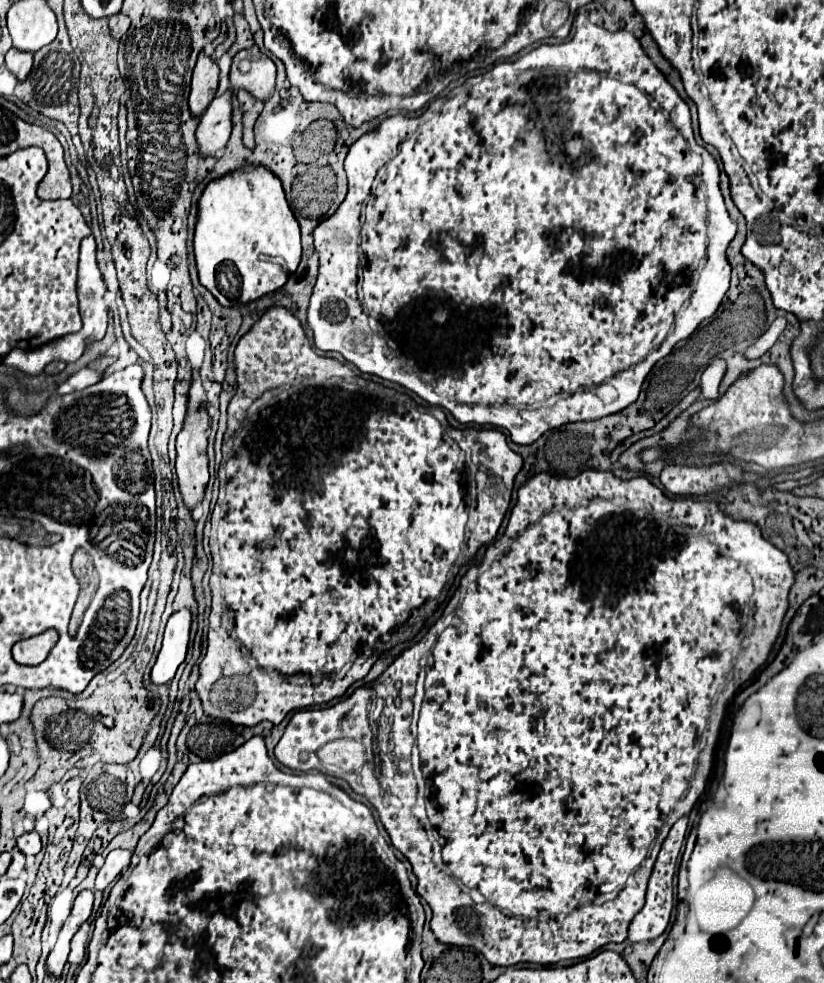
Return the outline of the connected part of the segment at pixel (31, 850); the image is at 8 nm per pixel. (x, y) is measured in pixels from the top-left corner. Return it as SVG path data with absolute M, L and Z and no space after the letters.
M28 831L18 837L18 849L24 855L36 855L40 851L40 835L36 831Z

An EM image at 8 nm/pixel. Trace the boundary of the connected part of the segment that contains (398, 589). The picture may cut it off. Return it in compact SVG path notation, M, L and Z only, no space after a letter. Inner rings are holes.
M270 307L252 325L252 329L240 337L234 351L238 391L227 408L228 421L224 437L230 437L230 439L224 441L226 461L222 461L228 481L224 489L226 495L216 505L212 515L212 531L210 531L212 611L208 617L210 619L208 649L200 663L200 677L196 681L196 693L202 701L204 713L216 719L226 719L234 725L258 725L260 721L272 721L278 725L286 717L286 713L290 713L292 709L304 709L306 705L328 703L334 697L344 695L352 683L364 679L370 667L378 661L378 657L384 651L392 649L396 643L412 641L424 627L424 623L414 623L418 609L428 599L438 599L438 595L442 593L446 585L452 565L458 561L459 555L466 547L467 523L471 522L472 516L476 516L476 521L468 535L468 555L474 557L482 545L492 543L496 539L504 513L510 505L514 477L522 469L522 457L508 447L506 435L502 431L455 429L449 425L448 421L447 426L443 426L443 417L446 417L443 411L438 411L435 407L418 405L414 400L423 400L420 396L413 399L406 393L400 393L396 389L364 379L362 374L367 373L362 373L336 351L331 351L330 354L329 351L316 349L313 345L312 331L308 325L302 327L300 322L286 307ZM254 399L258 401L258 405L252 405ZM476 481L478 481L478 507L476 507Z

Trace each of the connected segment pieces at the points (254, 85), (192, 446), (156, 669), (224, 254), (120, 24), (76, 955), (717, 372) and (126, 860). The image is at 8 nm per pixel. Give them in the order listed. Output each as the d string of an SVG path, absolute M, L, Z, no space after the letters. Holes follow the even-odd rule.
M256 45L250 49L242 49L240 53L236 53L236 57L232 61L230 83L232 83L234 91L246 89L258 101L268 101L274 91L274 83L276 83L276 65ZM242 59L248 59L252 63L250 71L246 71L246 73L242 73L238 69Z
M192 411L186 415L184 429L180 431L176 439L176 475L178 475L178 487L184 499L184 505L194 511L194 507L204 499L206 483L208 483L208 457L206 457L206 429L210 425L210 417L206 411Z
M190 611L172 613L166 623L162 649L150 673L150 681L154 685L166 685L174 679L176 669L186 657L188 635L190 635Z
M242 165L236 171L230 171L214 181L210 181L202 197L198 201L198 219L196 219L196 229L194 229L194 257L196 257L196 267L200 275L200 283L212 291L212 295L224 305L230 307L234 303L224 303L224 293L220 291L216 283L216 269L224 261L232 261L238 267L238 273L242 275L242 293L238 303L250 303L270 291L280 289L288 275L296 271L300 263L300 227L298 221L284 197L284 189L280 179L268 167L262 165Z
M124 13L114 15L114 17L110 19L110 33L112 33L114 39L120 39L120 37L128 31L128 27L130 27L130 19L128 19Z
M88 925L80 927L80 931L72 937L68 963L82 963L82 959L86 955L86 939L88 939Z
M712 359L710 365L704 369L702 373L702 399L716 399L718 397L718 385L724 377L724 371L726 371L726 361L724 359Z
M126 849L110 851L106 857L106 863L98 871L94 891L104 891L114 881L114 877L120 875L130 865L130 855L132 855L132 851L126 851Z

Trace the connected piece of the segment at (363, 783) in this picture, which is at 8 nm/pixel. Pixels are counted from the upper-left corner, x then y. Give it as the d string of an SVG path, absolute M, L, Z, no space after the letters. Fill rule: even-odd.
M588 469L588 471L584 471L584 473L580 473L580 475L576 475L576 477L572 477L572 479L566 479L566 477L564 477L564 479L556 479L556 477L552 477L552 475L548 475L548 473L540 473L540 475L536 475L536 477L532 477L532 479L530 479L530 481L528 481L528 483L526 483L526 485L522 485L522 487L520 487L520 489L518 489L518 499L516 499L516 505L514 505L514 509L512 509L512 513L510 513L510 519L508 519L508 527L506 527L506 533L504 533L504 535L502 535L502 537L500 537L500 539L498 539L498 541L496 541L496 543L494 543L494 545L492 545L492 547L490 547L490 551L488 551L488 555L486 555L486 559L492 559L492 565L490 565L490 567L488 567L488 569L486 569L486 571L484 571L484 573L480 573L480 571L479 571L479 570L478 570L478 567L477 567L477 566L478 566L478 564L479 564L479 563L476 563L476 564L474 564L474 565L473 565L473 566L472 566L472 567L471 567L471 568L470 568L470 569L469 569L469 570L468 570L468 571L467 571L467 573L466 573L466 574L465 574L465 575L466 575L466 577L465 577L465 579L463 579L463 580L461 580L461 582L460 582L460 585L459 585L459 588L458 588L458 590L457 590L457 592L456 592L456 594L455 594L455 595L454 595L454 596L453 596L453 597L452 597L452 599L451 599L451 600L450 600L450 603L449 603L449 604L448 604L448 605L447 605L447 606L452 606L452 607L454 607L454 606L458 606L458 609L456 609L456 613L454 613L454 619L452 619L452 623L450 623L450 625L448 625L448 627L446 627L446 629L444 629L444 631L442 631L442 633L440 633L440 637L439 637L439 633L435 633L435 632L434 632L434 631L433 631L433 630L430 630L430 631L429 631L429 630L428 630L428 633L426 633L426 635L425 635L425 636L424 636L424 638L423 638L423 639L422 639L422 640L421 640L421 641L419 641L419 642L418 642L418 643L416 643L416 644L414 644L414 645L412 645L412 646L411 646L411 647L409 647L409 648L407 648L407 649L406 649L406 650L404 650L404 651L403 651L403 652L402 652L402 653L401 653L401 654L400 654L400 655L399 655L399 656L398 656L398 659L395 659L395 660L394 660L394 662L393 662L393 663L392 663L392 664L391 664L391 665L390 665L390 667L388 667L388 669L386 669L386 670L385 670L385 671L384 671L384 672L383 672L383 673L382 673L382 674L381 674L381 675L380 675L380 677L378 677L378 679L376 679L376 681L372 681L372 683L370 683L370 684L368 684L368 685L364 685L364 686L362 686L362 687L359 687L359 688L357 688L357 689L356 689L356 690L355 690L355 691L354 691L354 692L353 692L353 694L352 694L352 695L350 695L350 696L349 696L349 697L348 697L348 699L344 699L344 701L340 701L340 703L336 703L336 705L332 705L332 707L326 707L326 709L308 709L308 711L298 711L298 713L294 713L294 717L292 717L292 719L290 719L290 723L288 723L288 727L286 727L286 731L284 731L284 735L282 735L282 739L280 739L280 741L278 741L278 745L276 745L276 749L274 749L274 755L276 755L276 759L278 759L278 761L280 761L280 763L282 763L282 765L286 765L286 767L290 767L290 769L294 769L294 771L310 771L310 769L316 769L316 771L320 771L320 772L321 772L321 773L323 773L323 774L326 774L326 775L329 775L329 776L333 776L333 777L337 777L337 778L342 778L342 779L346 779L346 781L348 781L348 783L350 783L350 785L352 785L352 789L354 789L354 791L356 791L356 793L360 793L360 795L364 795L364 797L366 797L366 799L368 799L368 801L369 801L369 802L370 802L370 805L374 805L374 809L376 809L376 811L378 811L378 815L380 815L380 821L382 821L382 825L384 825L384 827L386 827L386 831L388 831L388 835L390 835L390 841L392 841L392 845L394 845L394 847L396 847L396 849L400 849L400 851L402 851L402 853L404 853L404 857L406 857L406 859L408 859L408 861L410 861L410 863L412 863L412 867L414 867L414 873L416 873L416 877L418 877L418 889L416 889L416 891L418 891L418 893L420 893L420 895L422 895L422 897L424 897L424 901L426 901L426 903L428 903L428 905L430 905L430 909L432 909L432 913L434 913L434 915L432 915L432 921L430 921L430 927L432 927L432 931L434 931L434 937L436 937L436 939L438 939L438 941L440 941L440 943L444 943L444 945L456 945L456 947L472 947L472 949L476 949L476 951L478 951L478 953L482 953L482 955L484 955L484 957L486 957L486 959L488 959L488 961L490 961L490 963L492 963L492 965L506 965L506 967L508 967L508 965L516 965L516 963L540 963L540 965L552 965L552 963L558 963L558 961L564 961L564 959L574 959L574 957L586 957L586 955L590 955L590 953L594 953L594 951L596 951L596 949L598 949L598 947L602 947L602 945L606 945L606 943L610 943L610 941L614 941L614 939L616 939L616 943L622 943L622 941L624 941L624 939L626 939L626 931L628 931L628 923L630 923L630 921L632 921L632 917L634 917L634 915L636 915L636 913L638 913L638 911L640 911L640 909L642 909L642 907L644 907L644 893L646 893L646 881L649 881L649 878L650 878L650 875L651 875L651 873L652 873L652 870L653 870L653 867L654 867L654 864L655 864L655 861L656 861L656 859L657 859L657 856L658 856L658 854L659 854L659 851L660 851L660 849L661 849L661 846L662 846L662 843L663 843L663 842L664 842L664 839L666 839L666 837L667 837L667 836L668 836L668 832L669 832L669 831L670 831L670 829L671 829L671 828L672 828L672 825L674 825L674 823L676 823L676 821L678 821L678 819L680 819L680 817L682 817L682 815L688 815L688 813L690 813L690 811L692 811L692 809L693 809L693 808L694 808L694 803L696 803L696 801L698 801L698 799L700 799L700 797L702 797L702 794L704 794L704 792L705 792L705 791L706 791L706 786L707 786L707 782L708 782L708 780L709 780L709 778L710 778L710 775L711 775L711 769L712 769L712 770L713 770L713 766L714 766L714 751L715 751L715 748L716 748L716 746L717 746L717 740L712 740L712 741L710 741L710 747L709 747L709 748L703 748L703 747L702 747L702 745L701 745L701 737L702 737L702 734L703 734L703 732L704 732L704 731L705 731L705 730L706 730L706 728L707 728L707 722L706 722L706 721L708 721L708 728L709 728L709 731L711 731L711 729L712 729L712 728L721 728L721 726L722 726L722 720L723 720L723 719L724 719L724 717L725 717L725 714L722 714L722 713L724 713L724 712L725 712L725 710L726 710L726 708L727 708L727 706L726 706L726 705L728 705L728 704L729 704L729 703L730 703L730 702L731 702L731 700L732 700L732 699L733 699L733 698L732 698L732 697L734 697L734 696L735 696L735 695L736 695L736 693L737 693L737 691L738 691L738 690L739 690L739 689L740 689L740 688L741 688L741 687L738 687L738 685L744 685L744 684L746 684L746 683L747 683L747 682L748 682L748 681L749 681L749 680L750 680L750 679L746 679L746 681L744 681L744 683L732 683L732 679L734 679L734 677L732 677L732 669L734 669L734 661L736 661L736 659L738 659L738 657L740 657L740 655L742 655L742 647L748 647L748 649L744 649L744 651L748 651L748 653L744 653L744 655L746 655L746 657L748 657L748 671L754 671L754 673L755 673L755 671L756 671L756 672L757 672L757 671L758 671L758 670L759 670L759 669L760 669L760 665L762 665L762 663L764 663L764 659L766 659L766 657L768 657L768 653L770 653L770 647L772 647L772 645L774 645L774 641L776 641L776 637L778 637L778 631L780 631L780 625L782 625L782 617L784 617L784 613L786 613L786 611L787 611L787 609L788 609L788 606L789 606L789 602L788 602L788 595L789 595L789 591L790 591L790 587L792 587L792 583L794 583L794 571L792 571L792 567L790 567L790 563L788 563L788 557L786 557L786 555L784 555L784 553L782 553L782 551L780 551L780 549L778 549L778 547L774 547L774 545L772 545L772 543L768 543L768 541L766 541L766 539L764 539L764 537L762 537L762 535L760 535L760 529L758 529L758 527L756 527L756 525L754 525L754 523L748 523L748 521L734 521L734 519L730 519L730 517L728 517L728 515L724 515L724 513L722 513L722 511L720 511L720 509L718 509L718 507L716 507L716 503L706 503L706 501L692 501L692 499L684 499L684 501L670 501L670 499L666 499L666 497L664 497L664 493L662 493L662 489L658 489L658 487L656 487L656 485L654 485L654 483L652 483L652 481L648 481L648 479L646 479L646 477L636 477L636 479L630 479L630 481L624 481L624 479L620 479L620 477L614 477L614 475L612 475L612 473L610 473L610 471L594 471L594 469ZM751 601L756 601L756 604L755 604L755 606L754 606L754 607L752 607L752 605L751 605L751 604L750 604L750 603L751 603ZM431 651L432 651L432 661L430 661L430 667L428 667L428 673L426 673L426 668L427 668L427 667L426 667L426 666L424 666L424 667L422 667L422 669L421 669L421 665L420 665L420 658L422 658L422 657L423 657L423 656L424 656L424 655L425 655L425 654L430 654L430 653L431 653ZM373 723L374 723L374 724L378 724L378 725L380 725L380 737L376 737L376 743L378 743L378 753L380 753L380 778L377 778L377 777L376 777L376 775L375 775L375 765L374 765L374 764L375 764L375 762L374 762L374 761L373 761L373 758L374 758L374 755L373 755L373 751L372 751L372 744L373 744L373 737L374 737L374 734L373 734L373 732L372 732L372 728L374 728L374 724L373 724ZM376 792L382 792L382 801L373 801L373 798L374 798L374 796L375 796L375 794L376 794ZM636 869L638 869L638 873L636 873L636 879L638 879L638 887L630 887L630 893L622 893L622 891L628 891L628 889L623 889L623 888L624 888L624 883L626 883L626 879L628 879L628 875L632 875L632 873L634 873L634 871L636 871Z

